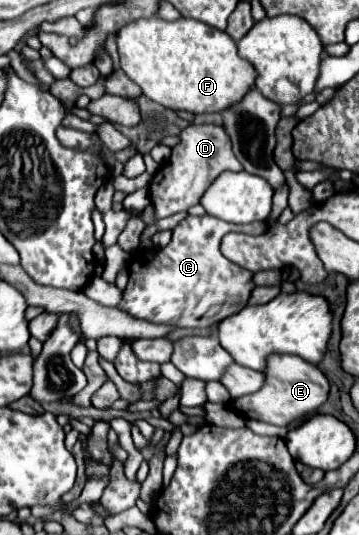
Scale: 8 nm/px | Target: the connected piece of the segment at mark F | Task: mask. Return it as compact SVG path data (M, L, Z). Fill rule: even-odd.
M151 16L135 20L117 32L117 48L121 70L141 86L147 98L171 110L221 112L243 98L257 78L253 64L239 56L237 44L227 32L193 18L167 22Z

